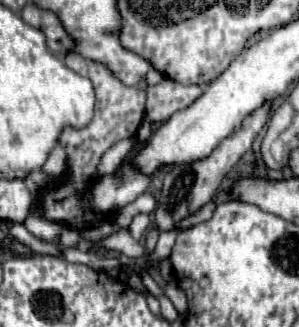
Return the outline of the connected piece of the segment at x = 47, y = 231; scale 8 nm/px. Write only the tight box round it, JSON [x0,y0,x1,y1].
[24,215,60,241]

